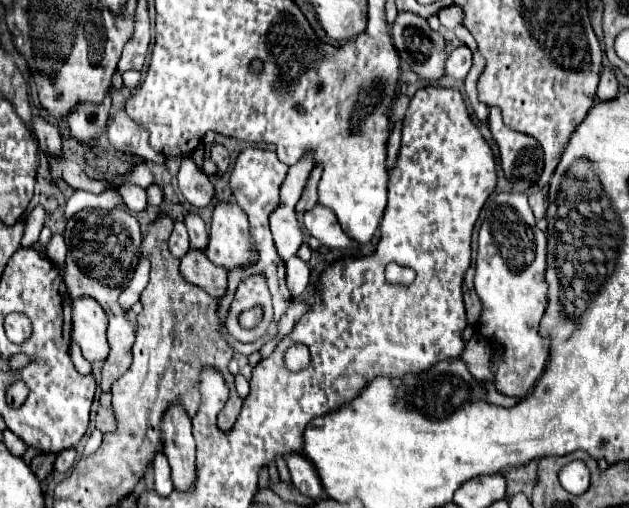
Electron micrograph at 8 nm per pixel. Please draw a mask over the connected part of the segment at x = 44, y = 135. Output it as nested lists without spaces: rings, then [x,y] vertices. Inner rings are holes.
[[[33,116],[31,126],[33,126],[33,134],[35,134],[37,142],[39,142],[39,150],[43,154],[57,154],[57,156],[63,154],[61,134],[51,122],[47,122],[43,116]]]

